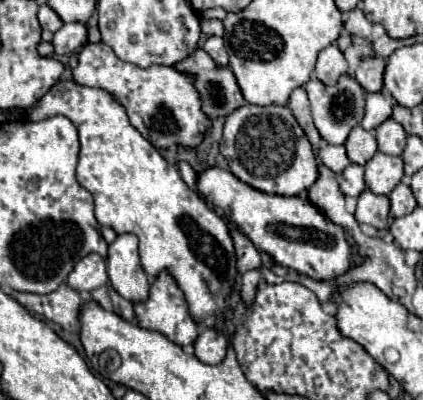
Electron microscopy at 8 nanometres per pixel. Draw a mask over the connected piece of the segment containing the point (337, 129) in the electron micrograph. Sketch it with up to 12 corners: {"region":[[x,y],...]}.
{"region":[[349,74],[305,84],[313,122],[343,144],[365,114],[365,88]]}

